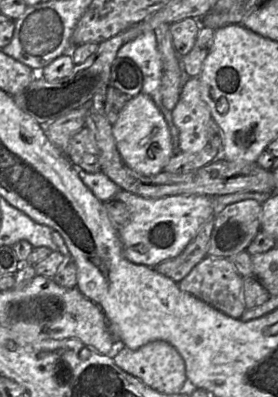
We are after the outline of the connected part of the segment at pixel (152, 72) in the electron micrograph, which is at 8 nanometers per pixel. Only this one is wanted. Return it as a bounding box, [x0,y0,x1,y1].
[117,31,164,108]

